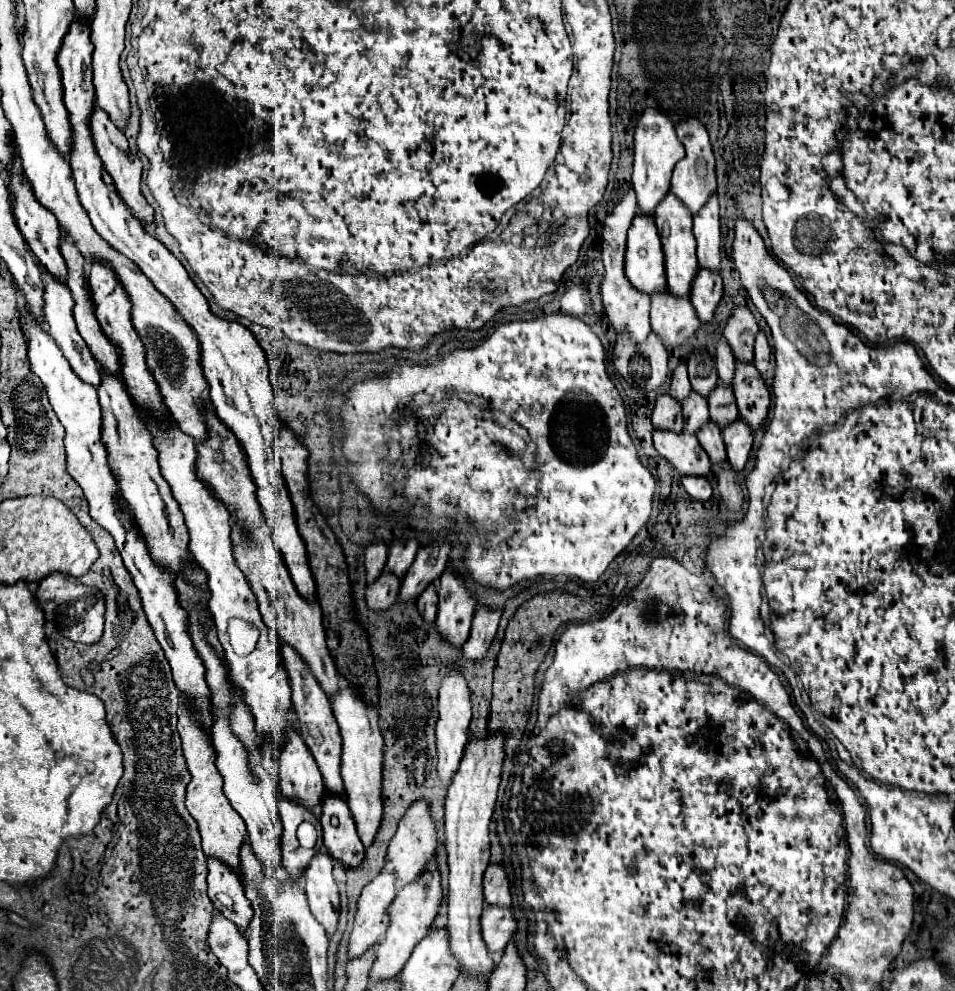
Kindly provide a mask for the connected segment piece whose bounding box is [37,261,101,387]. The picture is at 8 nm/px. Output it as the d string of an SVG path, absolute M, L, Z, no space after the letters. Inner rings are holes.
M37 261L39 269L41 269L41 281L43 281L43 317L45 317L45 323L47 323L47 331L49 335L57 341L59 349L63 351L65 359L69 361L69 365L73 367L73 371L87 383L91 385L99 385L101 383L101 377L99 377L99 365L97 361L93 359L93 353L89 353L89 345L85 345L85 339L77 333L77 323L73 321L73 295L71 295L71 289L67 287L67 283L55 279L47 269L45 265L41 265Z

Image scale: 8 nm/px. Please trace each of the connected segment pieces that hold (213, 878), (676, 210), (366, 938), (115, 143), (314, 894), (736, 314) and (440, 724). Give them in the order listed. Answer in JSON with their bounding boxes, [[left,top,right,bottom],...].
[[207,857,253,931],[655,193,699,297],[347,869,397,961],[89,105,153,225],[303,847,339,935],[723,307,759,363],[435,673,471,789]]

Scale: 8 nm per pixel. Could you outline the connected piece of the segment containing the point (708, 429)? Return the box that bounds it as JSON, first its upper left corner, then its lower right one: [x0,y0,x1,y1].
[697,421,727,465]

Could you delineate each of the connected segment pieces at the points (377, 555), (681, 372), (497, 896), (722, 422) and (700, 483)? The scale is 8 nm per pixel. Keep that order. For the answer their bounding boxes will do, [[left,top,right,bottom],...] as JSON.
[[365,541,387,585],[669,363,691,403],[483,865,511,907],[709,385,739,429],[681,477,711,501]]

